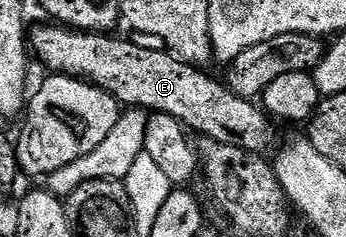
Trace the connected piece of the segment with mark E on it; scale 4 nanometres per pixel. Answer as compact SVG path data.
M45 22L45 23L46 24L40 25L39 28L31 27L29 29L28 44L29 44L29 47L32 49L33 55L36 57L36 60L37 60L36 55L38 55L39 62L42 63L44 67L50 68L50 69L46 69L46 70L49 70L51 73L61 74L61 75L64 75L64 76L76 76L80 80L87 80L89 82L89 84L95 84L95 86L97 86L98 88L103 88L104 91L106 91L108 94L112 94L115 98L117 98L117 100L119 102L119 105L125 106L126 108L141 108L141 109L145 110L147 113L150 113L150 114L153 114L155 112L163 112L164 114L168 114L174 120L180 121L180 123L182 123L182 125L184 127L186 127L191 133L197 134L199 137L212 138L212 139L215 139L216 142L227 143L228 146L240 147L241 150L257 152L259 154L270 154L270 153L273 153L275 151L276 145L274 146L274 143L276 143L277 140L278 140L278 132L277 132L276 129L274 129L274 127L276 127L275 121L273 119L271 119L271 117L267 116L265 111L263 111L263 109L261 107L259 107L259 105L257 103L255 103L254 100L245 100L243 96L238 96L233 91L231 91L231 89L225 83L223 83L223 81L222 81L222 84L221 84L220 81L213 80L213 78L210 77L208 73L201 72L201 70L198 69L198 68L201 68L201 67L195 66L193 63L187 62L185 60L180 60L180 59L178 59L177 56L171 54L169 51L163 50L161 47L158 47L159 49L158 48L145 48L144 45L133 44L133 42L130 41L130 40L117 40L117 38L114 37L114 34L97 34L97 33L93 33L93 32L79 32L79 31L70 29L66 26L57 26L57 25L54 25L54 24L48 23L48 22Z

